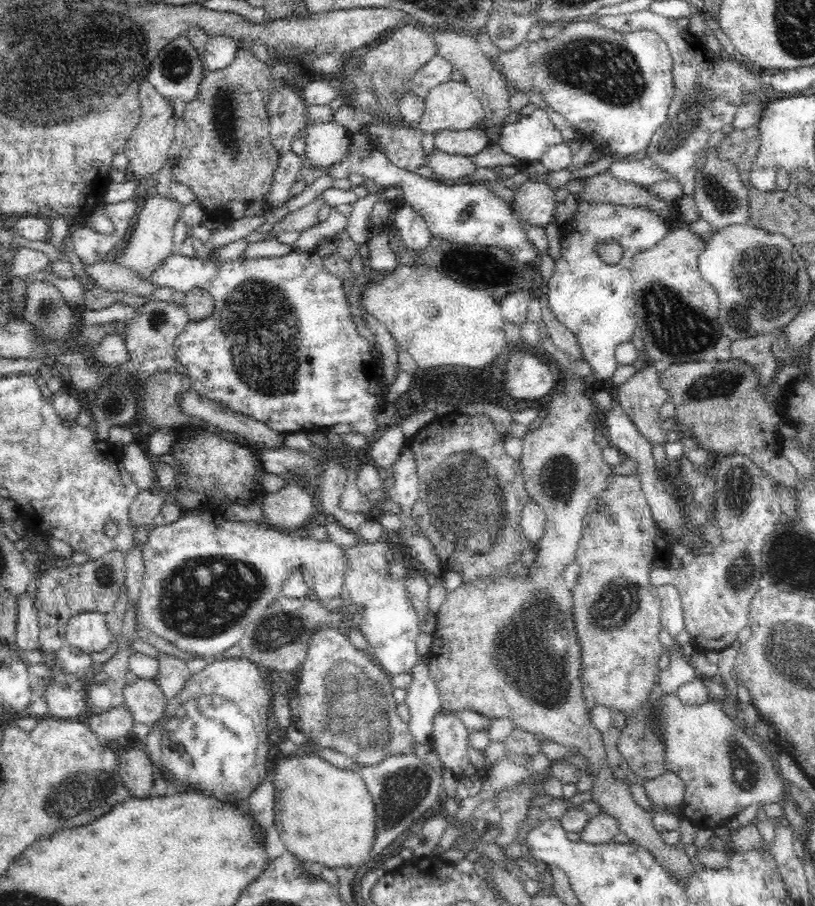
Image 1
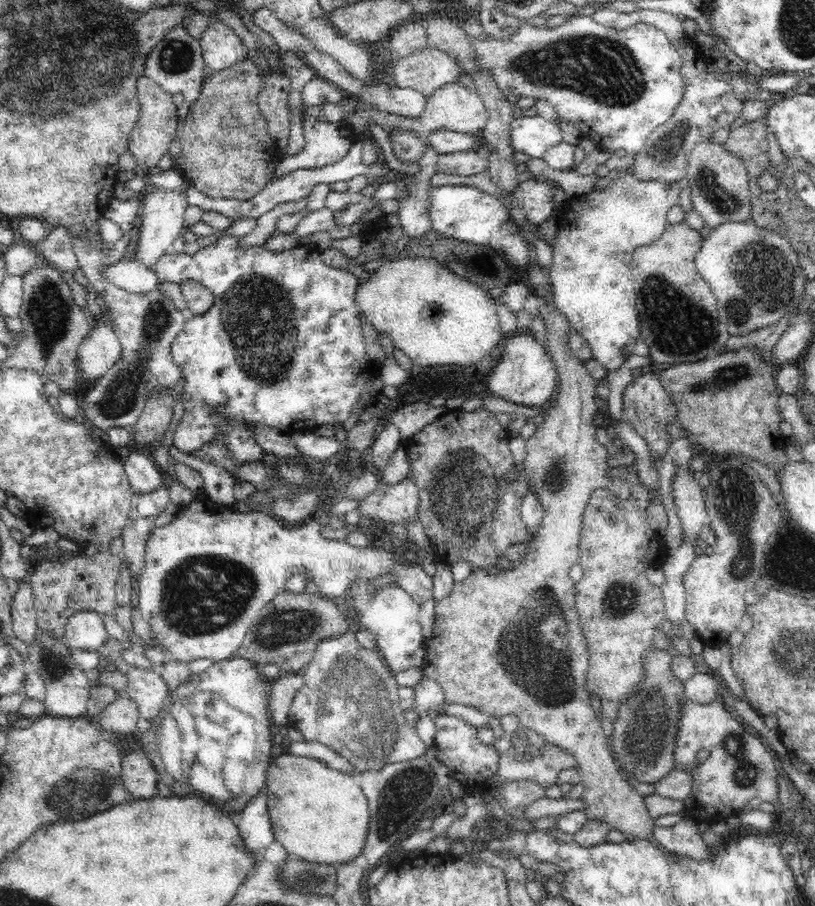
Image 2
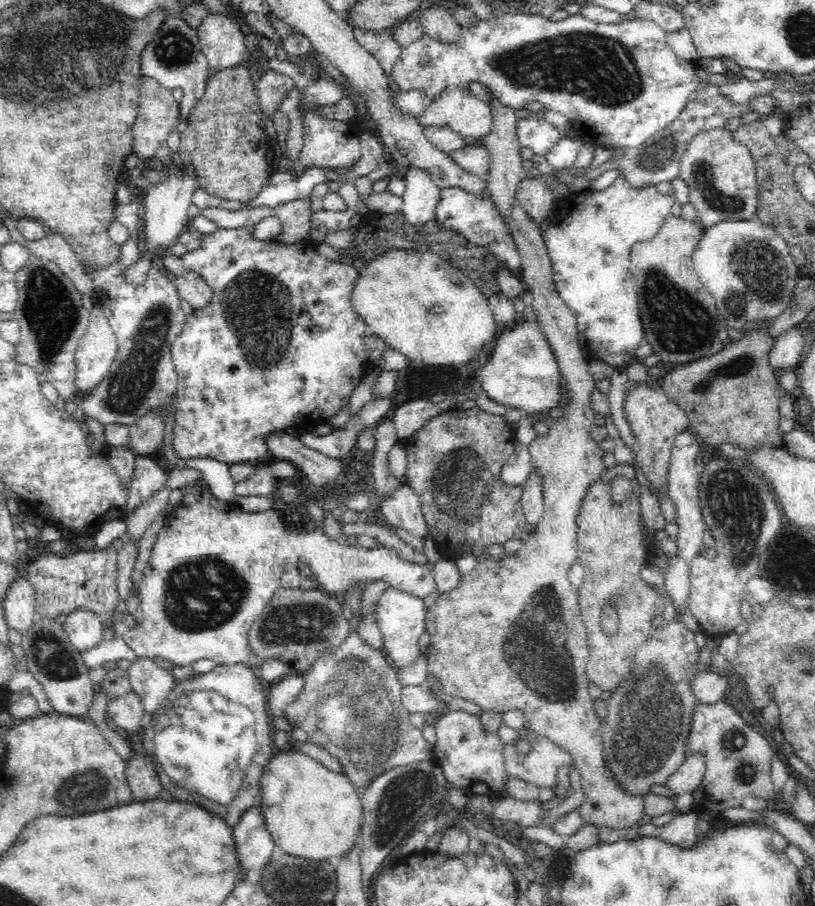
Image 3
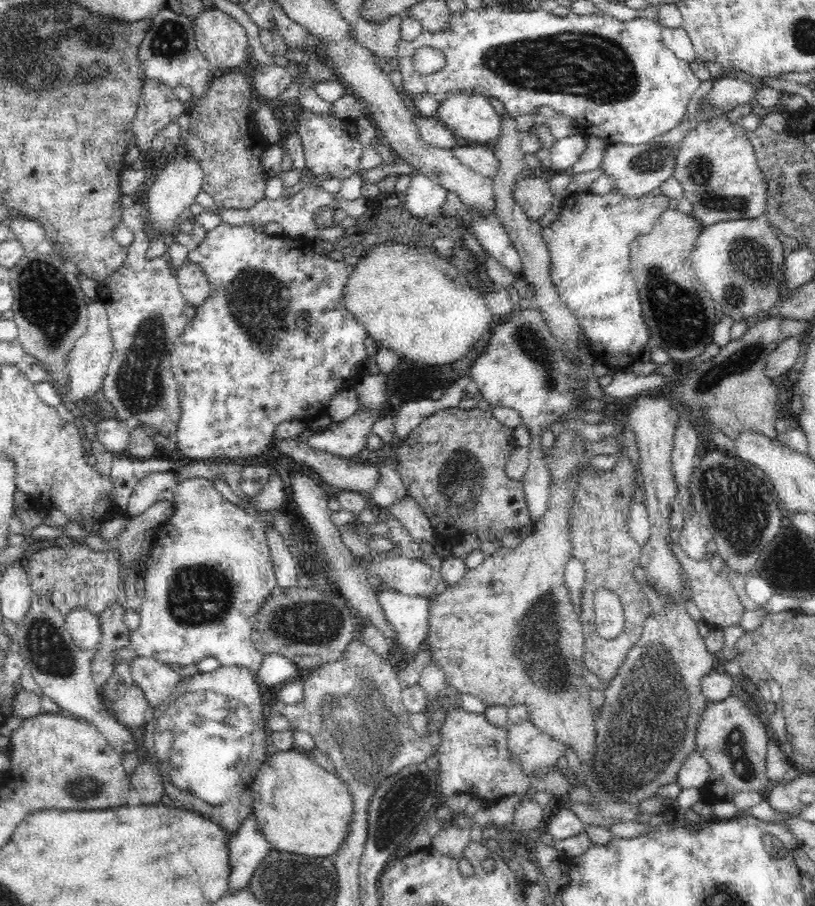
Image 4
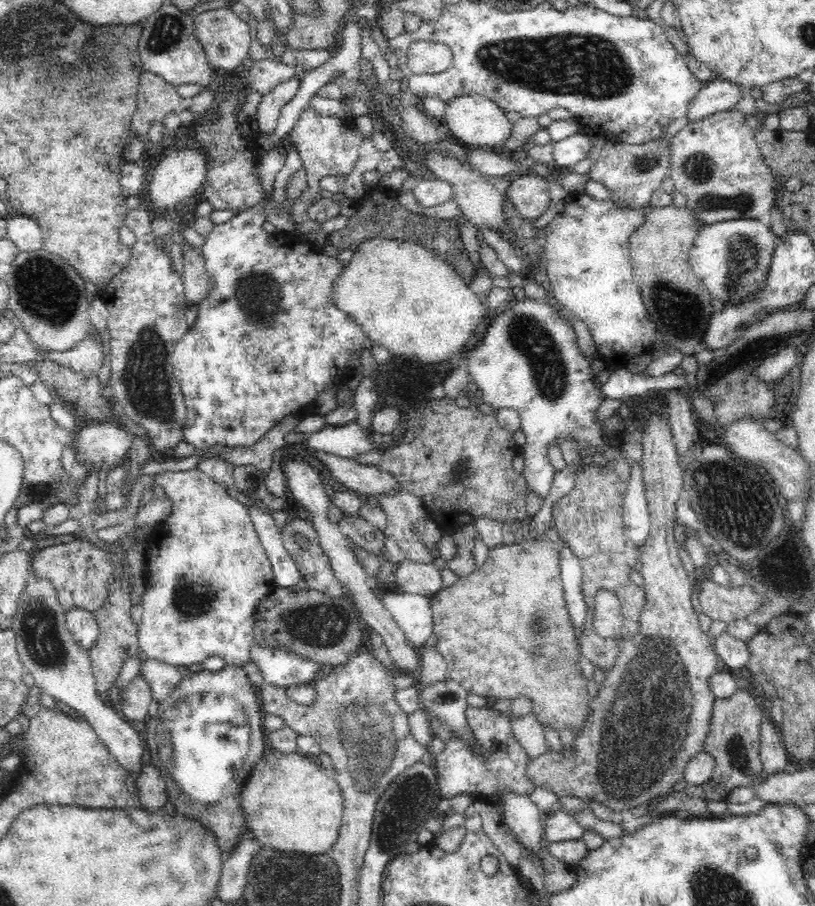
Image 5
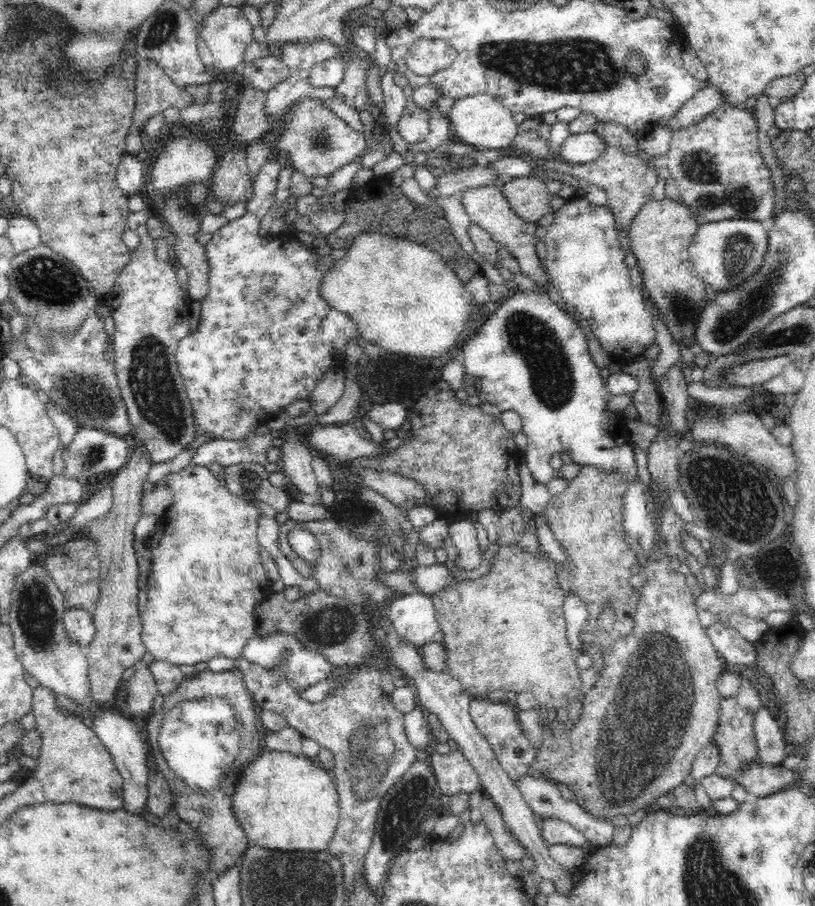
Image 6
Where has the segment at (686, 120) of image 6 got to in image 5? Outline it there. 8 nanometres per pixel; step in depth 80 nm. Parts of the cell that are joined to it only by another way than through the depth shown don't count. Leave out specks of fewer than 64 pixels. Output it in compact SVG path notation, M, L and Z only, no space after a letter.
M712 77L686 108L686 116L689 122L697 121L714 114L714 112L733 109L747 95L747 91L744 91L736 83Z

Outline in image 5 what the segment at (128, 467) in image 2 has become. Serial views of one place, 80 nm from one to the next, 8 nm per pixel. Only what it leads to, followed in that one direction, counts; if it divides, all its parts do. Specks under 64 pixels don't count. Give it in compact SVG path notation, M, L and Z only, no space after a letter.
M190 469L180 472L163 472L158 473L148 487L144 488L144 493L140 496L140 504L144 506L148 500L151 500L155 494L163 492L173 503L173 510L170 516L166 516L166 520L162 520L156 527L152 528L152 532L145 539L148 562L148 582L146 590L143 593L141 604L143 606L142 623L138 629L138 644L140 650L146 654L148 659L154 659L172 666L190 666L190 664L201 664L210 658L210 656L220 656L226 661L228 666L242 667L248 662L252 662L250 657L250 648L254 645L253 628L255 623L254 614L261 600L271 593L276 586L273 568L270 559L264 550L264 545L260 542L258 533L256 532L253 520L249 515L247 506L232 497L226 491L227 487L212 480L207 474L199 470Z

